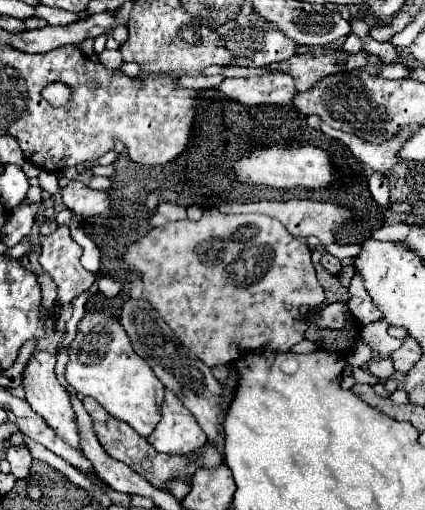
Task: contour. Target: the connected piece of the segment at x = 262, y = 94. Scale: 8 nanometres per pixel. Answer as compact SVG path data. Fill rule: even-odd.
M290 74L226 78L216 90L246 106L290 104L296 94Z

